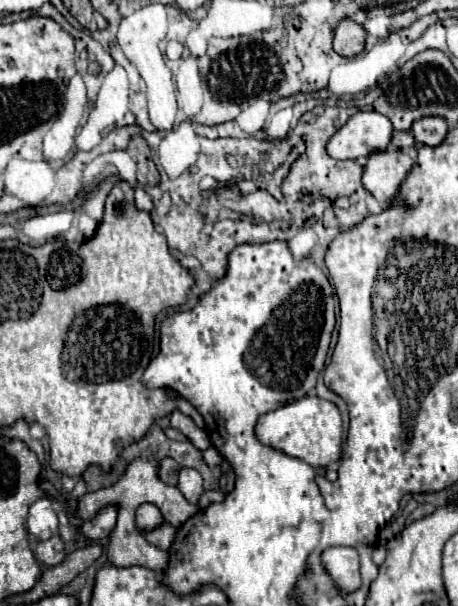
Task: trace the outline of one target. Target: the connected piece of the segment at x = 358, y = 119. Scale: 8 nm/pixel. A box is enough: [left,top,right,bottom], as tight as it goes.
[326,111,394,159]

